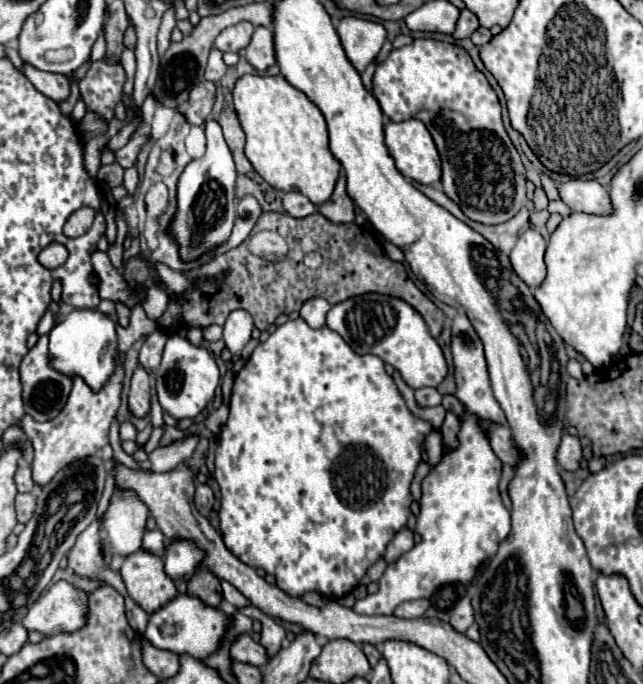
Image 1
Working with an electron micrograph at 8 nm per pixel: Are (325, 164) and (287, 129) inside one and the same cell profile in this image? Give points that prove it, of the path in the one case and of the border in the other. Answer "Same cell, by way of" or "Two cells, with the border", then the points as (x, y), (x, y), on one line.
Same cell, by way of (313, 148), (288, 137)

